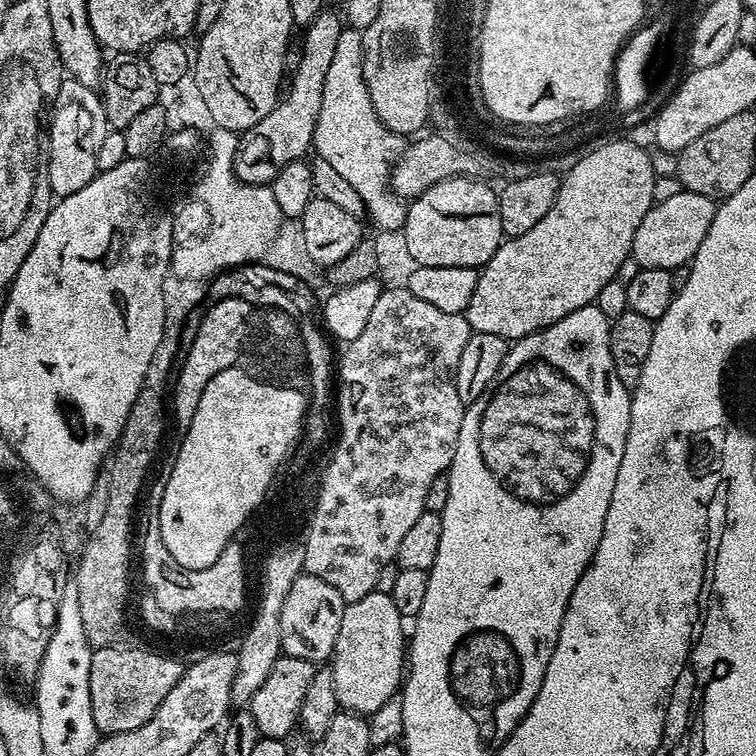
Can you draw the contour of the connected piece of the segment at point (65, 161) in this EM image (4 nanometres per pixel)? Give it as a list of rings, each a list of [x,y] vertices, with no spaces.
[[[71,78],[61,80],[58,94],[50,105],[50,119],[46,127],[50,190],[56,198],[69,196],[82,190],[86,182],[96,177],[98,149],[100,149],[102,138],[106,138],[106,134],[110,131],[99,91],[90,86],[82,86],[82,82]]]

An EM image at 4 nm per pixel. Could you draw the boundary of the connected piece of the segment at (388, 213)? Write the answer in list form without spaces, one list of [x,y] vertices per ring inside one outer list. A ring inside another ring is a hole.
[[[345,26],[338,36],[338,46],[326,86],[322,90],[322,110],[318,110],[318,126],[312,139],[315,155],[326,158],[365,202],[380,196],[380,212],[372,216],[378,227],[386,232],[399,233],[404,227],[408,204],[389,187],[392,168],[400,160],[406,147],[405,137],[393,132],[380,120],[364,77],[364,34],[361,29]]]

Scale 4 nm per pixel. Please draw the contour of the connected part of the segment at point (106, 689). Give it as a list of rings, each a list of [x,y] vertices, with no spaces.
[[[131,646],[97,648],[90,666],[91,709],[103,735],[126,733],[144,725],[185,673],[179,660]]]

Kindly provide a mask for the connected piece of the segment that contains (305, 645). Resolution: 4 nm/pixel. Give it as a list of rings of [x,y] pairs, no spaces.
[[[301,574],[294,582],[285,606],[281,612],[281,646],[283,655],[302,658],[313,662],[327,661],[338,642],[338,630],[342,630],[342,614],[344,613],[344,599],[330,582],[322,582],[322,578]]]

